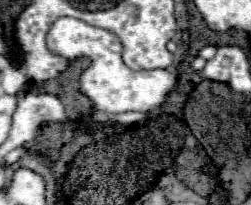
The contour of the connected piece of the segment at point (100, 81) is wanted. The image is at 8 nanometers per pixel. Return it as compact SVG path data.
M60 17L54 21L54 25L48 31L46 37L48 49L64 59L78 59L88 57L90 67L86 67L80 75L80 89L82 93L94 103L98 111L118 115L126 111L148 111L154 107L160 107L166 103L168 95L176 87L176 73L170 73L168 69L152 69L152 71L134 71L128 65L124 65L120 39L116 33L100 27L92 27L80 19L74 17Z

